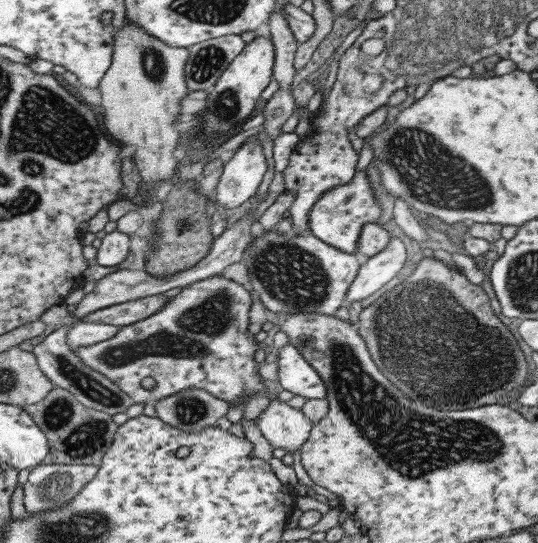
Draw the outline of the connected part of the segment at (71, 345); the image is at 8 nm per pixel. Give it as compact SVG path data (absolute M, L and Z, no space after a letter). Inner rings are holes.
M75 322L65 332L65 344L70 350L78 349L79 346L90 346L110 338L118 329L118 326L99 322Z

